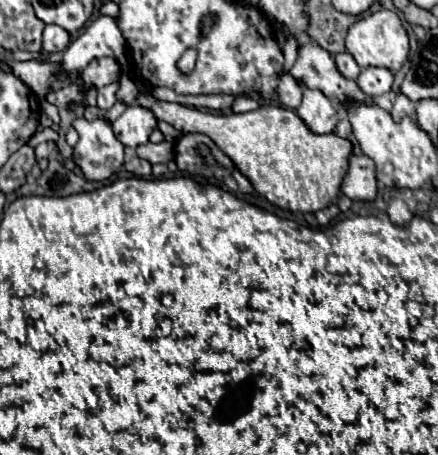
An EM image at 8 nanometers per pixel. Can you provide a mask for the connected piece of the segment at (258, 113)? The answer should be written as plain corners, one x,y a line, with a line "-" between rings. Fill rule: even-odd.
126,73
120,77
116,97
126,107
148,107
160,121
170,123
182,133
192,131
208,135
234,161
240,173
248,177
254,189
282,209
290,209
292,213
316,213
338,201
344,171
348,171
348,159
352,155
352,143
336,133
312,133
308,125
290,109
282,109
280,105
260,105
256,111
248,113
212,115
180,103
160,101
150,93
144,95
136,79

